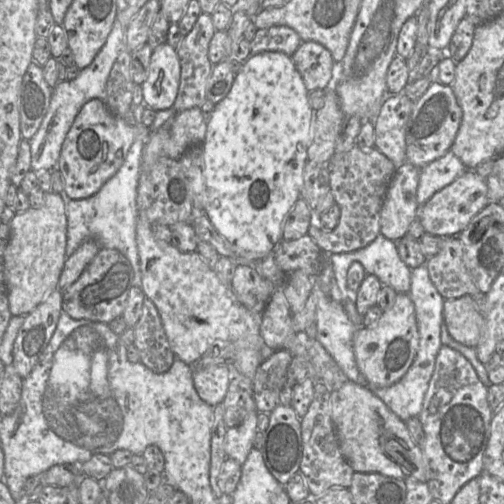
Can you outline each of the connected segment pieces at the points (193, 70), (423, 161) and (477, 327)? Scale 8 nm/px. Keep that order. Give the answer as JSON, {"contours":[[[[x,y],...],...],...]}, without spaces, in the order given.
{"contours":[[[[202,12],[192,30],[182,38],[176,48],[181,67],[178,94],[173,104],[173,108],[176,112],[181,112],[194,107],[200,108],[206,101],[207,82],[214,66],[209,60],[208,49],[215,32],[216,29],[214,28],[211,14]]],[[[433,80],[427,91],[414,103],[406,133],[407,162],[418,168],[442,157],[452,147],[462,121],[462,109],[451,85]]],[[[470,295],[455,299],[444,299],[443,319],[451,337],[468,347],[476,347],[483,336],[484,315],[480,313]]]]}

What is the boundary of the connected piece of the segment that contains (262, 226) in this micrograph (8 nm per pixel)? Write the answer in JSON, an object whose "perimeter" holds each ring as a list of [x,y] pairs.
{"perimeter":[[[283,52],[251,54],[236,74],[229,93],[219,103],[215,104],[212,115],[207,121],[206,136],[202,143],[206,184],[204,213],[219,234],[230,243],[235,255],[238,257],[235,261],[236,264],[254,264],[269,254],[273,254],[276,246],[282,241],[282,224],[284,219],[301,196],[304,167],[308,161],[308,149],[312,143],[312,116],[314,110],[311,108],[308,100],[309,92],[292,57]]]}

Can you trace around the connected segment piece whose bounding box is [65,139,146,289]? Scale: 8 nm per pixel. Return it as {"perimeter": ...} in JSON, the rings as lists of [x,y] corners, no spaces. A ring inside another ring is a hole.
{"perimeter":[[[135,139],[130,147],[126,158],[118,169],[118,171],[109,178],[103,186],[94,195],[83,199],[67,199],[65,205],[67,217],[67,234],[66,234],[66,250],[65,256],[68,258],[74,251],[87,239],[92,239],[101,248],[116,249],[126,256],[129,260],[132,270],[133,279],[132,285],[142,289],[140,260],[138,255],[138,248],[136,243],[136,227],[137,227],[137,186],[141,171],[142,149],[146,141]]]}

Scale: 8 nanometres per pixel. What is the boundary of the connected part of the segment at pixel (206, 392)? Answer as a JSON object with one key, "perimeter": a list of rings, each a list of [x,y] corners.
{"perimeter":[[[211,365],[193,372],[194,388],[199,397],[212,407],[222,403],[230,383],[227,365]]]}

